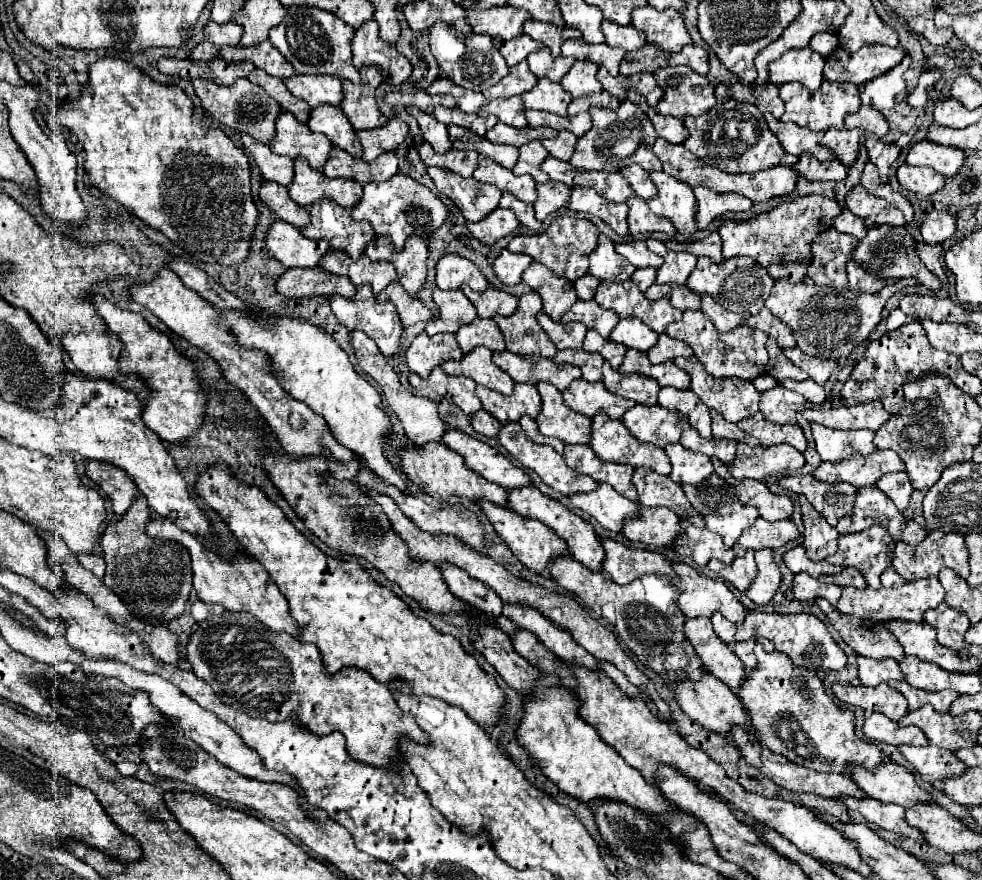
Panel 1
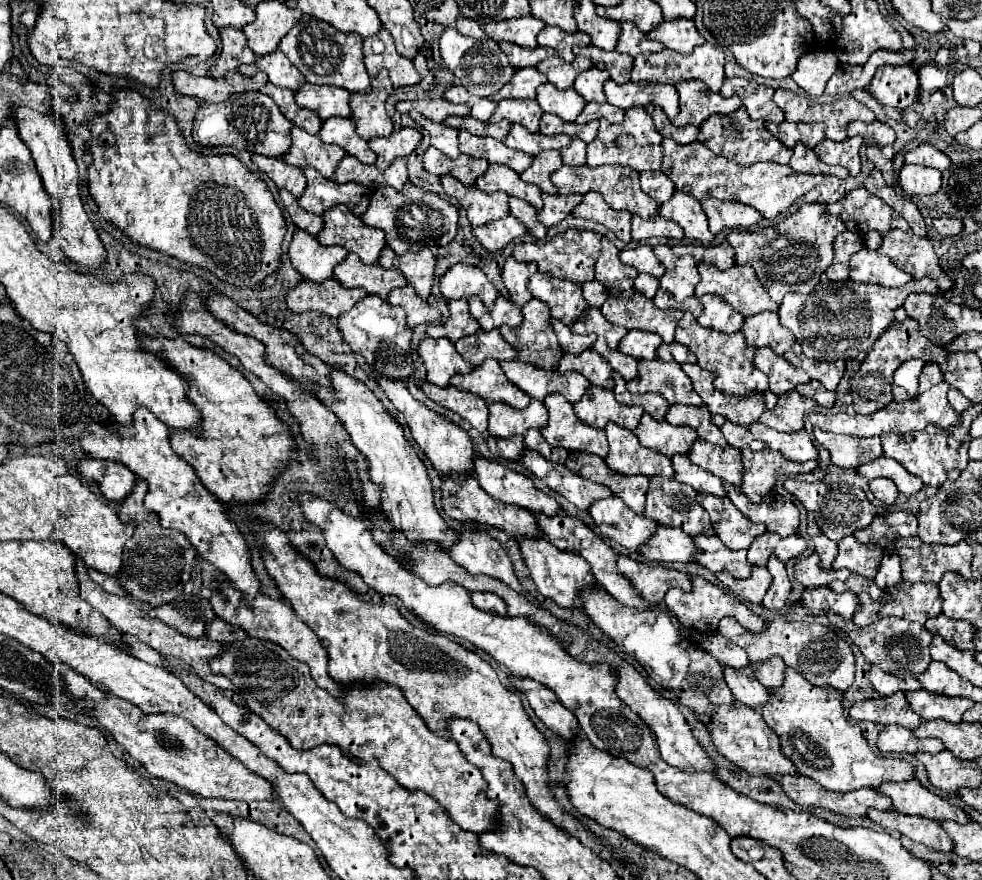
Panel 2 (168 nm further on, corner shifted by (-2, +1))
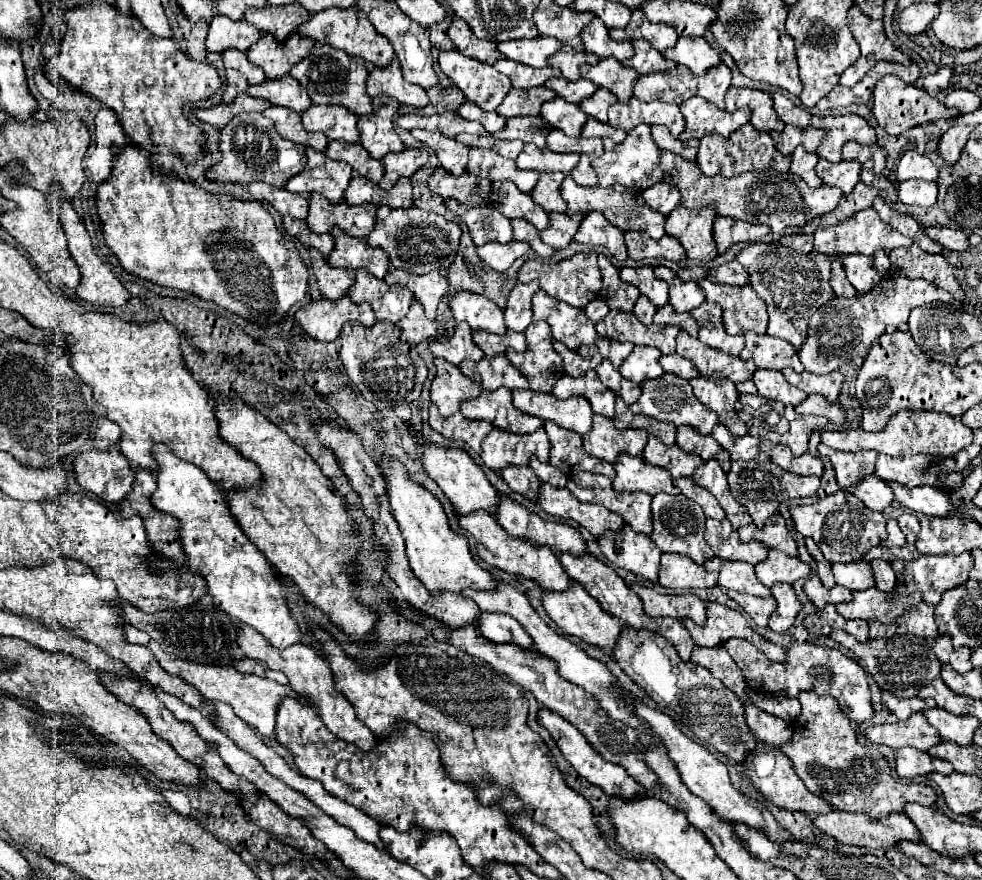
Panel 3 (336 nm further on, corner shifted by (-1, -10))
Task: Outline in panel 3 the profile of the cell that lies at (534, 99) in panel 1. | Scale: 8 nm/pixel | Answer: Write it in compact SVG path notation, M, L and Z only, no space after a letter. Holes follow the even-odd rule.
M555 97L549 103L543 103L541 117L549 125L561 129L569 137L577 137L581 127L587 121L587 115L581 111L579 105L571 105L565 99L561 99L561 97Z

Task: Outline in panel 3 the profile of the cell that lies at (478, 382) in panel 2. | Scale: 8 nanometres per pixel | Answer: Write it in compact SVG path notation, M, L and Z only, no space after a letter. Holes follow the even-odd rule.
M499 387L497 391L481 391L477 399L465 399L459 411L467 419L485 419L495 427L511 433L533 433L535 429L543 427L541 419L517 411L507 387Z

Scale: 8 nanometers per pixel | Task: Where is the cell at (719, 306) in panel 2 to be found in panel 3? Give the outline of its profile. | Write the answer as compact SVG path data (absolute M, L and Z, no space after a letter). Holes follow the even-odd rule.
M701 303L697 309L691 311L693 319L699 325L699 341L707 343L709 347L721 349L731 355L739 355L745 337L743 335L729 335L721 323L721 307L717 303Z

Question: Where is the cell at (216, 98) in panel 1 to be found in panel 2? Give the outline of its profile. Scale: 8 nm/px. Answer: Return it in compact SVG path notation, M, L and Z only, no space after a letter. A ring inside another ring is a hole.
M244 92L238 96L230 96L222 104L200 104L200 110L194 120L192 138L202 148L216 148L216 146L232 146L236 150L246 150L250 154L262 154L270 158L284 156L290 146L292 124L282 116L274 100L264 96L262 92Z

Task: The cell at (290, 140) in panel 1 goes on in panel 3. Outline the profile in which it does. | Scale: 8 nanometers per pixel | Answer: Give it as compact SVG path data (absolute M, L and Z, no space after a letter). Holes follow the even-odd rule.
M305 147L305 153L307 165L299 175L293 175L293 179L285 183L285 189L301 195L319 193L333 203L341 201L353 173L349 163L333 161L327 155L313 151L311 147Z

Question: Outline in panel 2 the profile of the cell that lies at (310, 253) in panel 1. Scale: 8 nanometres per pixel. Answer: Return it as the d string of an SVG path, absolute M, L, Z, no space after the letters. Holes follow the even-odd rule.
M296 230L288 256L292 260L292 266L306 280L320 284L334 276L334 268L348 256L348 252L338 246L322 246L308 232Z

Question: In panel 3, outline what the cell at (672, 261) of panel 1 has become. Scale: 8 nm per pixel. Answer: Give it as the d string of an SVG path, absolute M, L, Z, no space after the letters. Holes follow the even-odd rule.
M659 265L659 267L655 267L655 275L669 283L669 303L673 305L673 309L677 313L691 311L705 301L703 289L693 281L683 281L673 269Z

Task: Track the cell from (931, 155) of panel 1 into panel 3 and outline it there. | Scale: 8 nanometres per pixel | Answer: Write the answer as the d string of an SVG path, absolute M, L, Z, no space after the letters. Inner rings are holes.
M905 151L903 157L899 159L895 177L899 181L907 179L923 179L923 181L937 181L939 177L939 167L933 165L933 161L917 151Z

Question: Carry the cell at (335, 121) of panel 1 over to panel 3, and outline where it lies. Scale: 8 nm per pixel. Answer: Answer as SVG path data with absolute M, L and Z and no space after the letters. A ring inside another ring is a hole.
M329 141L325 155L329 159L335 161L345 161L353 167L355 173L359 173L361 177L379 183L383 177L383 165L381 161L373 159L365 147L361 147L361 143L341 143L341 141Z

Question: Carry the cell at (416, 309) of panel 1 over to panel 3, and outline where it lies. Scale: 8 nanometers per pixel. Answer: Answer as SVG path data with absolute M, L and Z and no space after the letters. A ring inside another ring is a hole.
M417 301L411 303L411 309L409 309L407 317L401 319L401 323L397 323L397 325L401 327L401 339L411 343L411 345L417 345L425 339L435 339L439 335L435 321L429 321L425 317L423 307Z

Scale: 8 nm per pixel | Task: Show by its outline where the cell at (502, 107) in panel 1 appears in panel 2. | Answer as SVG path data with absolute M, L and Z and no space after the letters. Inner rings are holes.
M502 100L492 116L494 122L510 120L512 124L522 124L530 132L538 132L542 110L536 100Z

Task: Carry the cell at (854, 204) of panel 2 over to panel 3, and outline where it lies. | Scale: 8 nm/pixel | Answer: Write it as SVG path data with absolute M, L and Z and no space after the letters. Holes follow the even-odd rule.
M873 207L857 211L853 217L833 225L833 227L819 227L815 231L815 249L827 255L833 253L863 253L863 255L873 255L877 249L891 251L895 247L909 247L913 241L899 231L893 231L887 223L883 223Z

